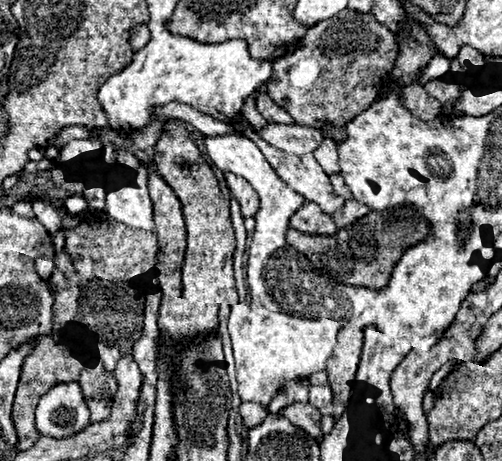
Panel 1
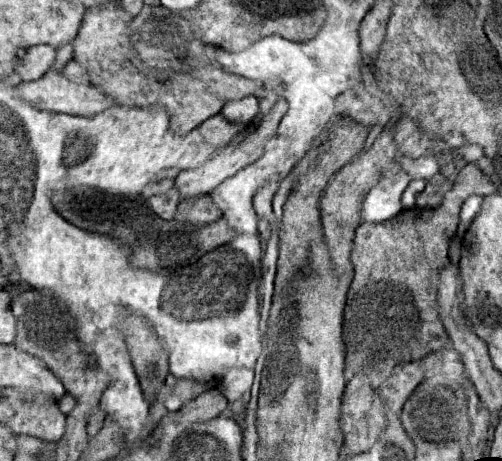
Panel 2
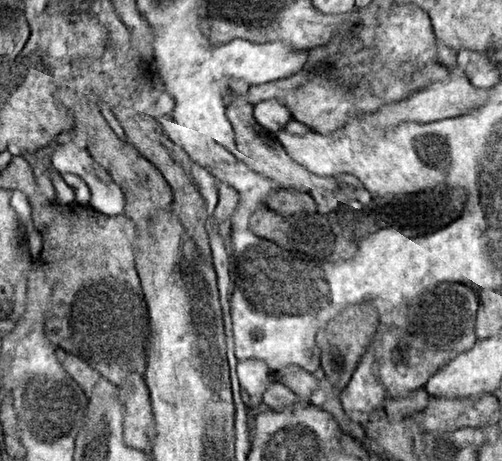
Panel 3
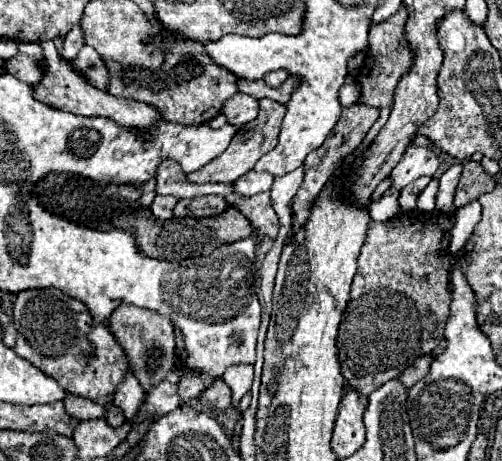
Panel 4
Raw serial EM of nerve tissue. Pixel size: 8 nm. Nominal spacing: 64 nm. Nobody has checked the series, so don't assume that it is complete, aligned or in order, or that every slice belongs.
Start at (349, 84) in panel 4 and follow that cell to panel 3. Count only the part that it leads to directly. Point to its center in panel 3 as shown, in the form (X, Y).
(153, 102)

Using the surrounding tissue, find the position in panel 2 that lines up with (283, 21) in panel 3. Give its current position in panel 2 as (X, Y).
(229, 15)

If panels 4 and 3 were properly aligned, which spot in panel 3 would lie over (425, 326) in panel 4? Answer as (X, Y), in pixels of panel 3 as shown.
(65, 320)

